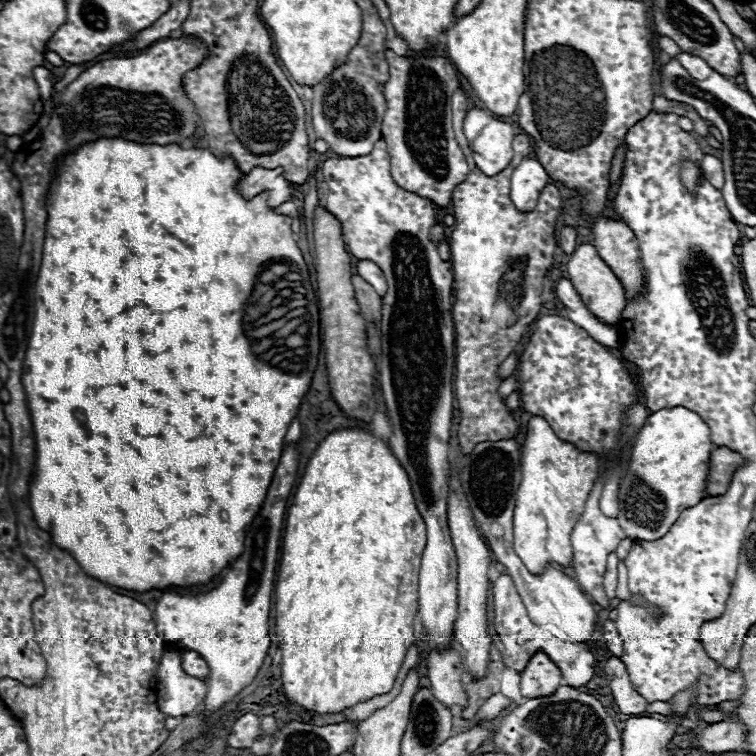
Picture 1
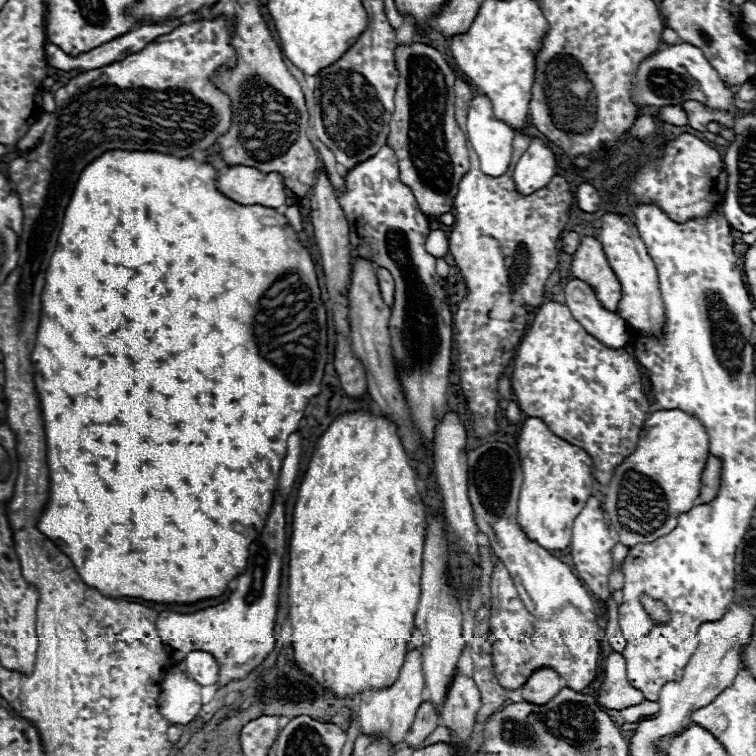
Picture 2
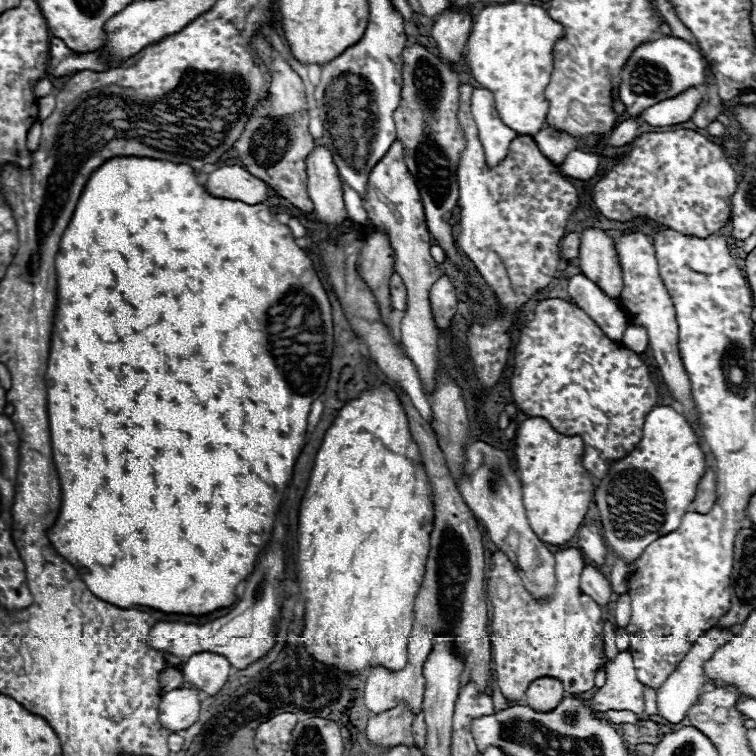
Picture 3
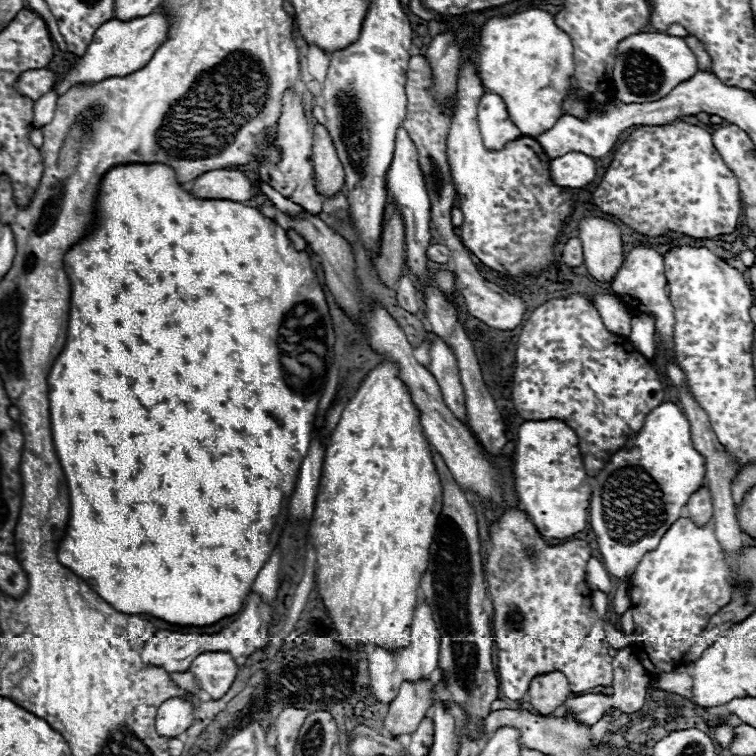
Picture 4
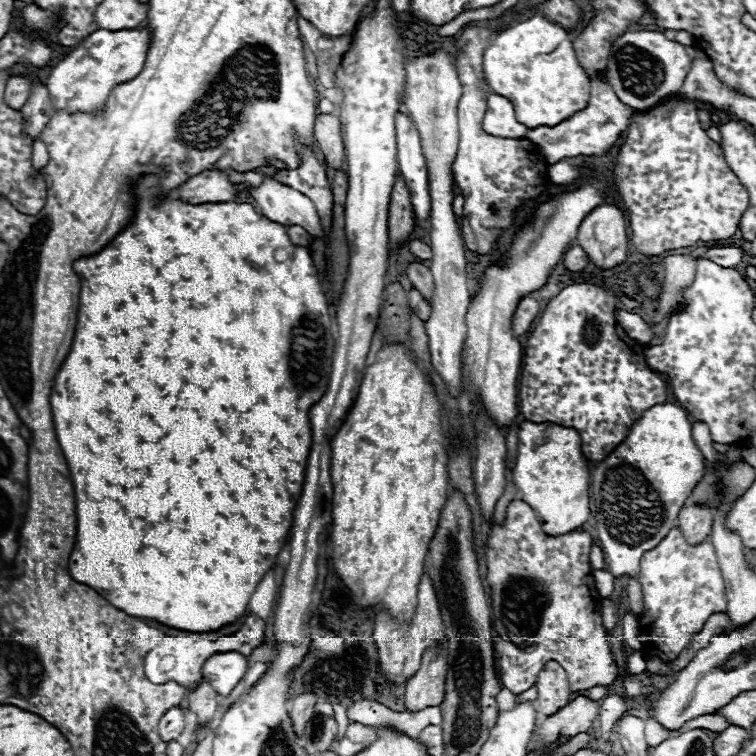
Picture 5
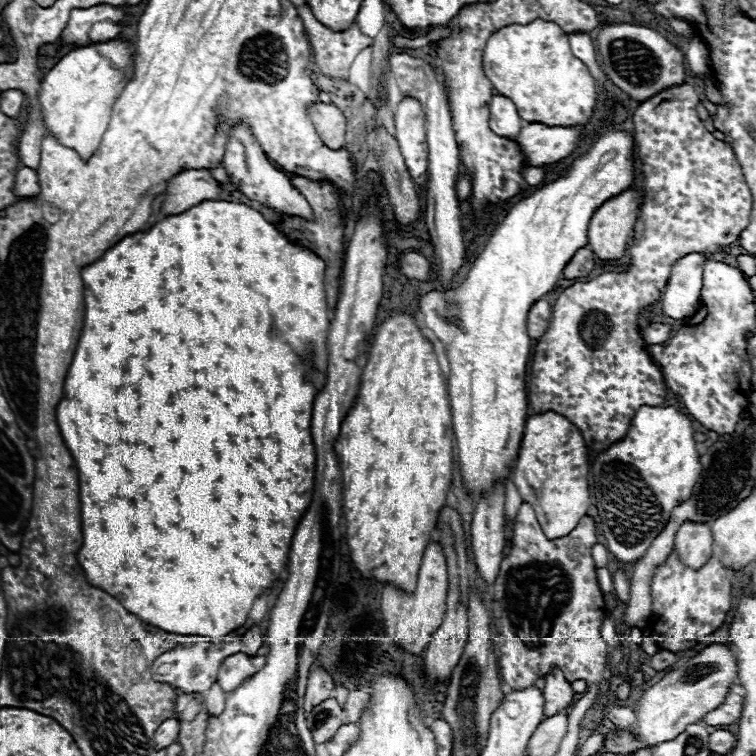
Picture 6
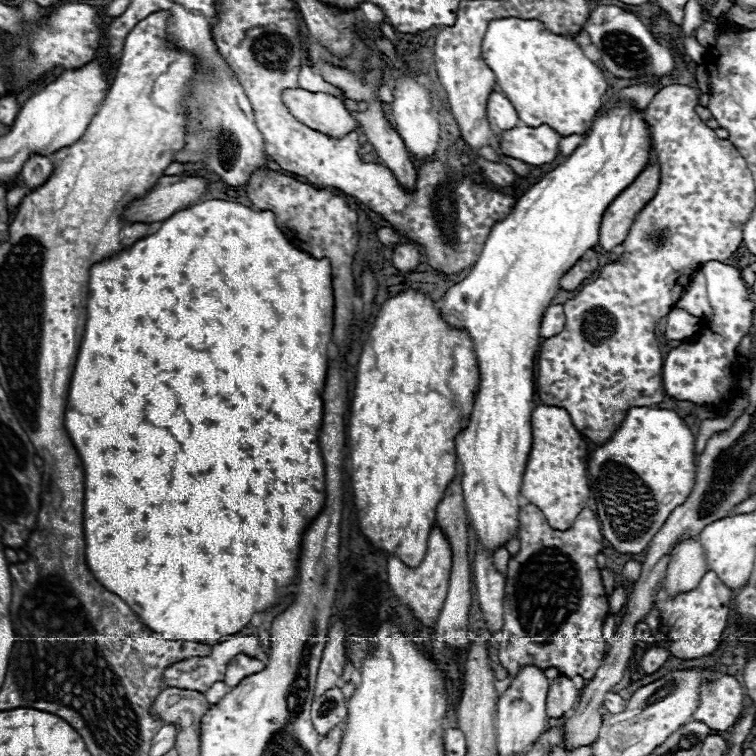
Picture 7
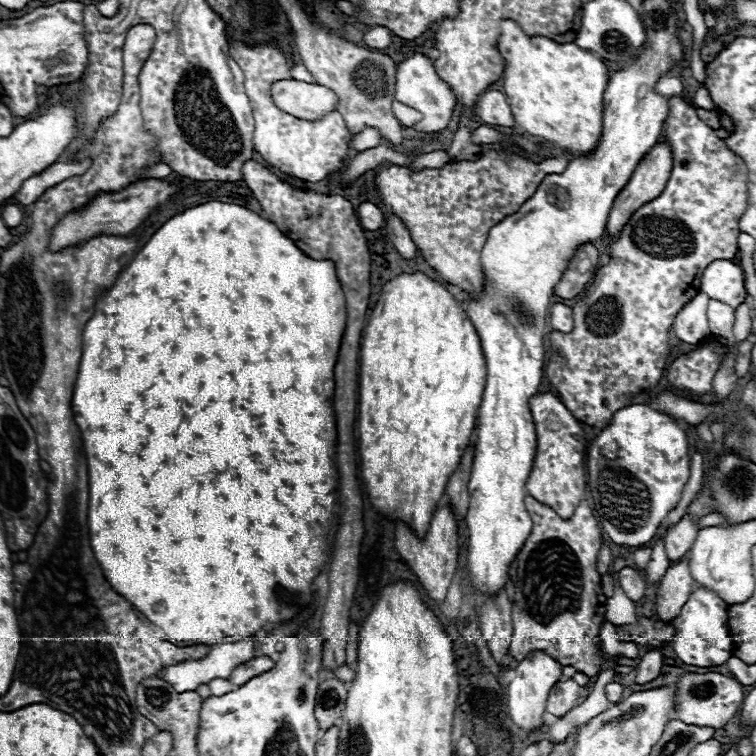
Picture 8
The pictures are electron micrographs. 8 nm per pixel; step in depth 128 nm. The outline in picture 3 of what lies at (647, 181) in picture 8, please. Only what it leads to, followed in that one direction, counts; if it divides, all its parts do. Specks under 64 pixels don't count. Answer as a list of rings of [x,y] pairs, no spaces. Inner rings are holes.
[[[588,228],[580,234],[578,268],[604,294],[618,300],[622,292],[622,270],[614,250],[614,242],[602,230]]]

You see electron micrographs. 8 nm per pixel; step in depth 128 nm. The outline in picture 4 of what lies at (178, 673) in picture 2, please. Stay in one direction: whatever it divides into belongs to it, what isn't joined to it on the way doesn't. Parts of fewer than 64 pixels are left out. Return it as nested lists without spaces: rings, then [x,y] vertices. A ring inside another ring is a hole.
[[[170,698],[158,708],[156,730],[160,736],[176,738],[194,724],[194,704],[184,698]]]

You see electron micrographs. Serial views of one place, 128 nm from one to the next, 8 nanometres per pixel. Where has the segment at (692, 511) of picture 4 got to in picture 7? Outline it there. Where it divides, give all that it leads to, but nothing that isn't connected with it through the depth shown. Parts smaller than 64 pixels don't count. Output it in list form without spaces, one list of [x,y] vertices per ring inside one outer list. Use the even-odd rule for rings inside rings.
[[[698,536],[682,540],[670,556],[668,572],[662,584],[668,594],[674,596],[678,592],[688,592],[698,586],[702,576],[706,574],[706,552],[698,540]]]

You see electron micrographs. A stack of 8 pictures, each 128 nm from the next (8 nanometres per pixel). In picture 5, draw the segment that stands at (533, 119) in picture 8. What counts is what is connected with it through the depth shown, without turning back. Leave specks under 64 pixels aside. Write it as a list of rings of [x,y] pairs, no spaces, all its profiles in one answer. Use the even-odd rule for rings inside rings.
[[[532,16],[496,34],[494,42],[486,48],[484,78],[494,94],[506,96],[512,102],[516,120],[526,128],[538,128],[540,124],[556,126],[588,106],[590,78],[578,64],[570,40],[570,34],[558,24]]]

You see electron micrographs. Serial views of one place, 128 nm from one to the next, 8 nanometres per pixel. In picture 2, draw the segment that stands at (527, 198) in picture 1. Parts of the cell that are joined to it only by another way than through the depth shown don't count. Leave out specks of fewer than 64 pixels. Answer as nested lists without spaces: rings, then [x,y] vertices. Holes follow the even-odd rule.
[[[534,138],[530,148],[518,160],[512,178],[516,180],[516,190],[524,196],[546,188],[548,180],[556,174],[554,152],[540,138]]]

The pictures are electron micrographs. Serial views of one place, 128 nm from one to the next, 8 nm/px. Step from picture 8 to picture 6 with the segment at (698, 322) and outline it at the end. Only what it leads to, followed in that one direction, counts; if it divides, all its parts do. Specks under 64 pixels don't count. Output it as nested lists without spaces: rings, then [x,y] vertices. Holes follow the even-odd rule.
[[[648,324],[640,326],[640,336],[644,338],[646,344],[662,344],[670,336],[670,326],[666,324]]]

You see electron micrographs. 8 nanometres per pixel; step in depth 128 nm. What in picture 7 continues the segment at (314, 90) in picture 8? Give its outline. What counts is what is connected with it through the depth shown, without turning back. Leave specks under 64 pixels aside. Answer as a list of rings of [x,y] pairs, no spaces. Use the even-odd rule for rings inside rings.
[[[296,88],[286,90],[282,94],[282,100],[300,122],[312,130],[324,132],[326,136],[340,138],[356,128],[354,116],[336,96]]]

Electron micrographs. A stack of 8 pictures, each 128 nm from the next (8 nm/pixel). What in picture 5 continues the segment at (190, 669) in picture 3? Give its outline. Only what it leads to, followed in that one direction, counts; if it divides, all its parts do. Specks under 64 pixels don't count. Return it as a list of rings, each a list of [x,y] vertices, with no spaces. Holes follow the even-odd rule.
[[[218,652],[212,654],[204,666],[202,676],[214,688],[216,694],[228,696],[232,688],[240,682],[248,668],[248,660],[238,652]]]

